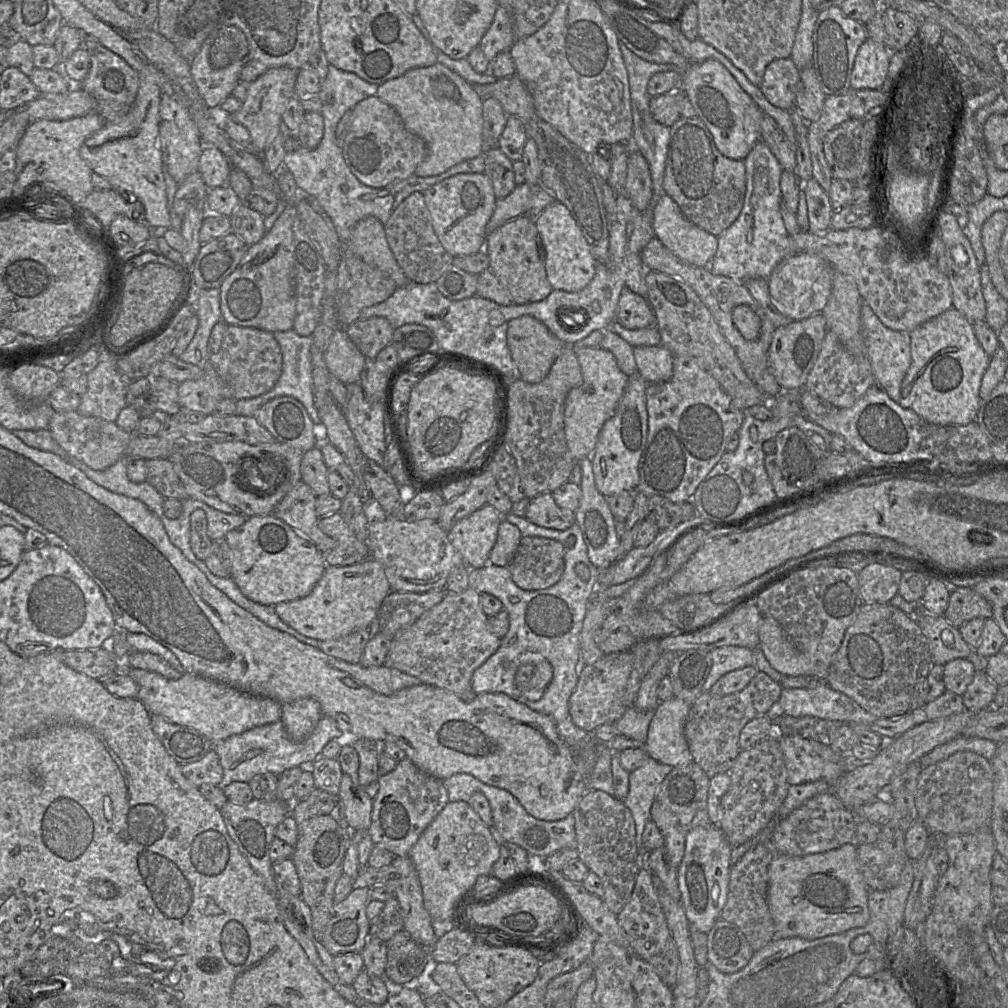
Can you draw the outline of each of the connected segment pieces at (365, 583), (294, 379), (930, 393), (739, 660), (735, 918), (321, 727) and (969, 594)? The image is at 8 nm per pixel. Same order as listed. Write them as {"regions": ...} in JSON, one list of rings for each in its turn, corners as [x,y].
{"regions":[[[[368,558],[351,566],[327,565],[309,595],[278,603],[274,610],[286,625],[298,633],[318,641],[326,641],[368,628],[377,618],[381,603],[390,592],[391,587],[382,564]]],[[[293,329],[288,331],[277,331],[273,333],[274,338],[278,342],[282,353],[282,371],[281,375],[274,387],[260,396],[236,400],[235,415],[255,417],[255,413],[268,401],[281,396],[291,396],[303,404],[310,418],[315,425],[321,423],[318,412],[315,408],[314,387],[312,378],[312,365],[310,348],[312,345],[312,337],[300,336]]],[[[951,307],[910,333],[911,364],[902,381],[898,404],[935,426],[962,426],[976,419],[979,389],[990,358],[978,342],[972,323]]],[[[723,646],[710,653],[712,666],[705,683],[703,692],[709,692],[711,687],[725,674],[748,666],[754,666],[752,650],[741,646]]],[[[757,844],[730,867],[727,899],[720,919],[735,924],[747,938],[754,952],[774,939],[775,926],[767,903],[768,866],[778,854],[770,845]]],[[[322,716],[313,731],[298,743],[289,740],[280,720],[212,743],[212,749],[217,753],[223,768],[223,777],[217,786],[223,790],[232,782],[248,783],[258,774],[272,773],[279,776],[294,767],[307,768],[321,756],[322,749],[329,741],[341,735],[342,731],[337,727],[336,721]]],[[[957,587],[950,592],[945,618],[960,628],[974,618],[990,619],[993,616],[992,605],[972,587]]]]}

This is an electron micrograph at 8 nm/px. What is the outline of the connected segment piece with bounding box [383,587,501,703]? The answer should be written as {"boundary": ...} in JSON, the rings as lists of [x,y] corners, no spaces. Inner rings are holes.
{"boundary":[[[470,587],[460,594],[446,592],[440,603],[392,638],[383,666],[414,676],[424,685],[453,692],[464,702],[470,703],[477,695],[471,683],[474,671],[501,644],[501,639],[490,630],[488,618],[482,610],[479,592]]]}

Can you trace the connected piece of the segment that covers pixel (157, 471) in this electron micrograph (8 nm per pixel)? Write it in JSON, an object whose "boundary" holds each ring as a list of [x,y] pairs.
{"boundary":[[[149,459],[145,463],[146,481],[165,499],[173,498],[183,501],[190,498],[169,459]]]}

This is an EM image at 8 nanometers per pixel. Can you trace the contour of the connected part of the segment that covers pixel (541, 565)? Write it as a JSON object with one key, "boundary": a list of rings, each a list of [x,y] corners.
{"boundary":[[[522,537],[516,554],[507,566],[514,583],[522,590],[537,591],[555,585],[564,572],[564,547],[554,540],[543,537]]]}

